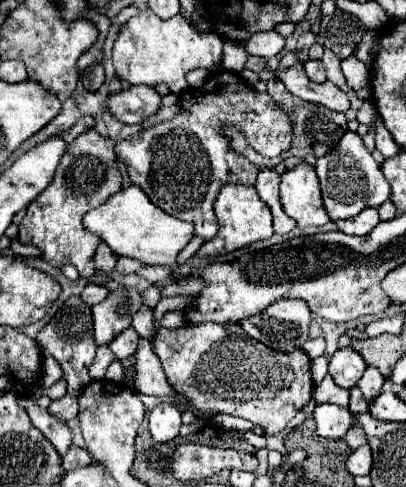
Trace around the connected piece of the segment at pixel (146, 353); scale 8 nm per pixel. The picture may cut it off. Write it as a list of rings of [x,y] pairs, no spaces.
[[[139,338],[139,348],[135,352],[135,370],[137,376],[133,380],[133,388],[141,394],[155,394],[155,396],[173,396],[179,402],[187,402],[179,394],[171,390],[165,380],[165,372],[157,354],[153,352],[153,344],[147,338]]]

